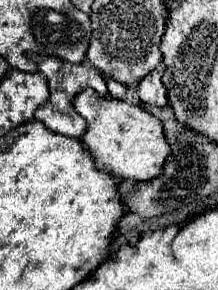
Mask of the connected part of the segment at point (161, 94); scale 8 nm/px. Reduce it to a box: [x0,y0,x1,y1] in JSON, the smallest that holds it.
[138,68,168,106]

